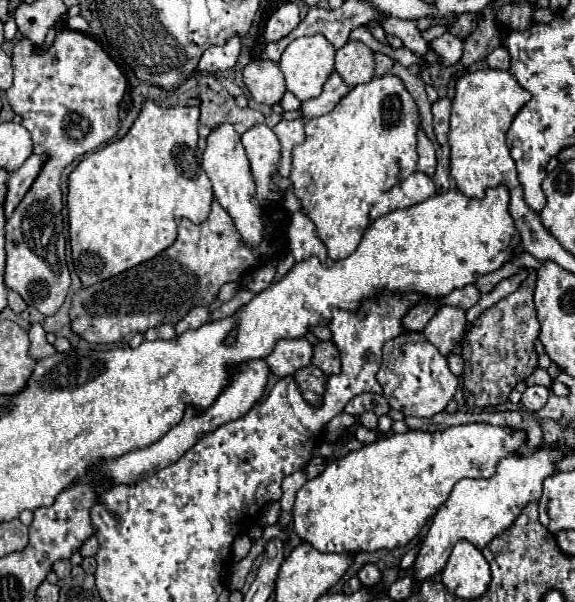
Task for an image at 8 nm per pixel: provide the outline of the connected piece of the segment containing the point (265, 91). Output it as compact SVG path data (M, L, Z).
M257 59L243 69L243 83L257 103L275 105L285 93L285 79L275 61Z

